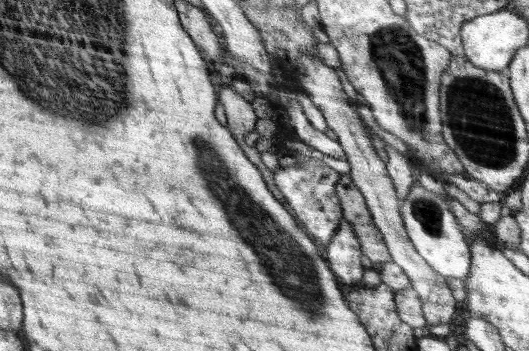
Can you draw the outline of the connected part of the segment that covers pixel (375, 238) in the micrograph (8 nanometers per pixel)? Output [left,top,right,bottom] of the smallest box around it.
[335,174,392,264]

